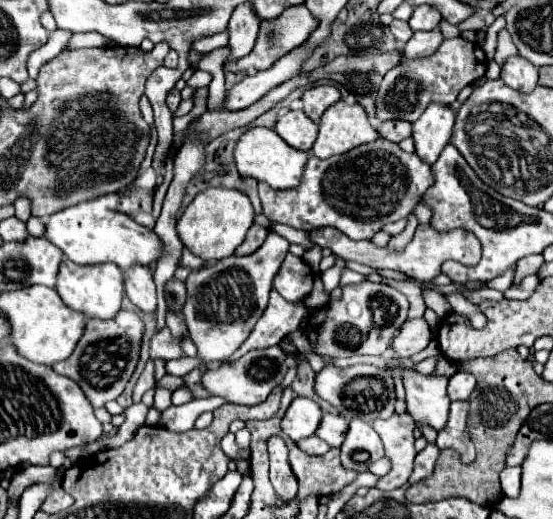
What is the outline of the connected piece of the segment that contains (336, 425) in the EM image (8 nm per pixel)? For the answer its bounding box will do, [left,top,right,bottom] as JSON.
[315,414,349,446]

